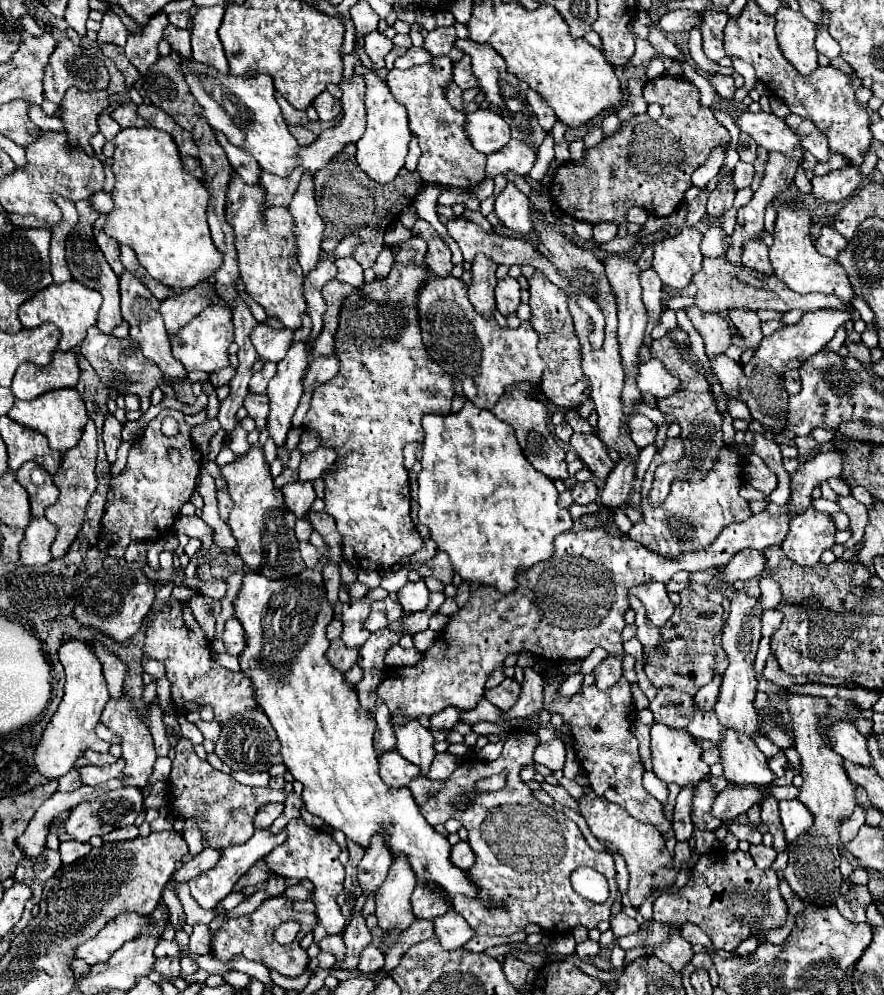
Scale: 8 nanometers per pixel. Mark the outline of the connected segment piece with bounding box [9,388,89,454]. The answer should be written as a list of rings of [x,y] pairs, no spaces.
[[[75,388],[51,390],[45,396],[41,394],[39,398],[31,400],[31,402],[15,400],[13,408],[9,410],[9,418],[23,424],[23,426],[27,426],[27,428],[33,428],[33,430],[39,430],[41,434],[45,434],[49,438],[49,446],[53,450],[61,452],[61,454],[67,452],[69,448],[73,448],[79,442],[79,438],[83,434],[83,428],[89,420],[85,404],[81,400],[81,394]]]

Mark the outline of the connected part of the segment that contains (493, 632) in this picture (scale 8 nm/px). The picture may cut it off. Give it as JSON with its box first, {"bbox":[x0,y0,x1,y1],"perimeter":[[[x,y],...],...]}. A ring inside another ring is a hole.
{"bbox":[377,452,843,722],"perimeter":[[[821,452],[815,458],[799,464],[797,472],[791,474],[791,498],[789,498],[789,506],[791,510],[787,514],[753,514],[749,520],[739,522],[739,524],[729,524],[719,536],[717,540],[699,552],[685,552],[679,558],[665,558],[661,554],[655,554],[651,550],[647,550],[645,546],[641,546],[639,542],[631,540],[631,538],[621,538],[621,536],[613,536],[611,532],[607,532],[605,528],[593,528],[593,530],[579,530],[579,532],[565,532],[561,536],[555,538],[555,552],[549,560],[543,560],[535,566],[531,566],[527,570],[527,574],[521,576],[521,584],[515,592],[511,594],[501,594],[491,586],[479,586],[479,590],[475,594],[471,594],[471,598],[467,600],[467,604],[449,618],[447,628],[437,636],[437,640],[433,642],[433,646],[423,654],[423,660],[417,666],[401,666],[401,668],[393,668],[387,672],[385,680],[379,684],[377,692],[379,696],[385,700],[385,704],[389,706],[391,714],[399,714],[397,720],[405,722],[411,718],[417,718],[421,714],[435,714],[441,712],[449,706],[459,708],[459,710],[471,710],[477,706],[477,702],[483,698],[483,688],[485,688],[485,680],[487,676],[495,670],[501,668],[505,658],[509,654],[519,654],[519,652],[531,652],[535,658],[543,660],[543,662],[565,662],[571,658],[587,658],[589,652],[595,646],[605,648],[611,658],[603,660],[597,668],[597,680],[595,684],[601,690],[607,690],[609,686],[613,686],[619,678],[621,678],[621,654],[623,654],[623,640],[621,640],[621,630],[625,626],[625,612],[629,610],[629,602],[627,602],[627,594],[631,586],[641,586],[641,584],[649,584],[649,582],[663,582],[667,584],[667,580],[671,580],[671,576],[675,572],[687,570],[687,572],[697,572],[697,570],[705,570],[711,566],[725,566],[737,552],[745,550],[745,548],[769,548],[769,546],[781,546],[781,542],[785,540],[785,534],[789,532],[789,522],[793,516],[803,514],[809,506],[811,506],[811,492],[817,484],[829,480],[831,476],[841,476],[841,468],[843,468],[843,460],[837,452]]]}

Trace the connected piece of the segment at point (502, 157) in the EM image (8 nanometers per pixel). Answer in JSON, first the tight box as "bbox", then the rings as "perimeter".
{"bbox":[485,140,535,180],"perimeter":[[[511,140],[509,146],[505,146],[503,150],[487,156],[485,174],[491,180],[495,176],[507,174],[507,172],[525,176],[533,168],[533,162],[535,162],[535,152],[527,144],[517,142],[517,140]]]}

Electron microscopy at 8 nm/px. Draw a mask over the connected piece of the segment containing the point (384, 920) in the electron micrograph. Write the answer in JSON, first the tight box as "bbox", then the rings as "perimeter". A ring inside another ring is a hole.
{"bbox":[375,856,417,932],"perimeter":[[[401,856],[393,860],[387,880],[377,890],[375,916],[383,932],[405,930],[415,922],[411,904],[409,904],[409,896],[415,886],[417,886],[417,880],[411,866],[407,864],[407,858]]]}

